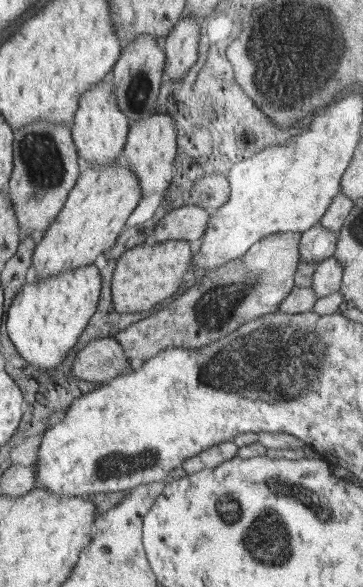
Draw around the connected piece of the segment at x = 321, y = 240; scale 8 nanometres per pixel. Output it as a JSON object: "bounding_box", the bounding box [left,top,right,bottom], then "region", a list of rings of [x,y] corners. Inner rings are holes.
{"bounding_box":[299,223,338,262],"region":[[[316,223],[310,230],[301,233],[299,252],[302,252],[302,260],[318,262],[330,258],[336,250],[338,239],[338,233]]]}

